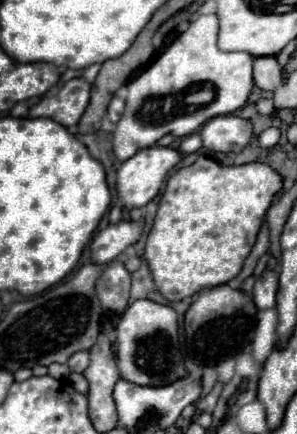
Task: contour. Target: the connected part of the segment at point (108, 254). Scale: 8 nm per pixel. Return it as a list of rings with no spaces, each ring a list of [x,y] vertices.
[[[122,219],[116,225],[108,225],[106,229],[98,231],[90,243],[92,261],[106,265],[118,255],[122,255],[130,245],[134,245],[142,235],[144,225],[140,221]]]

